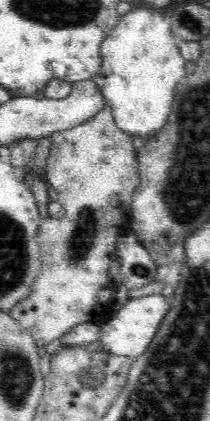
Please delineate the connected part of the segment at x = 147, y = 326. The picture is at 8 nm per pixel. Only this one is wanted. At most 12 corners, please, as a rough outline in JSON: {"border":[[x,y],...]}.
{"border":[[128,298],[102,322],[100,351],[138,358],[172,300]]}

